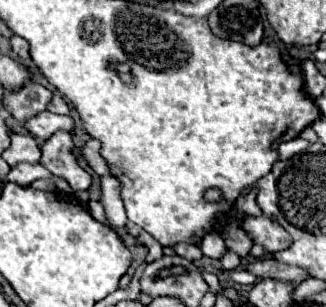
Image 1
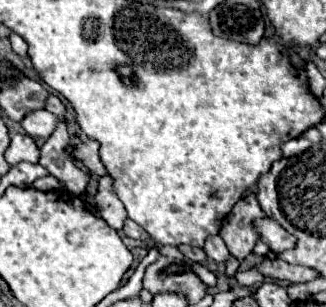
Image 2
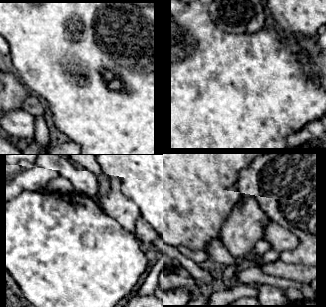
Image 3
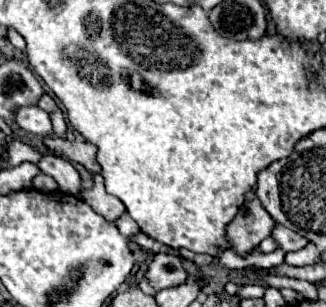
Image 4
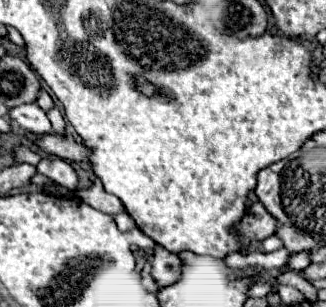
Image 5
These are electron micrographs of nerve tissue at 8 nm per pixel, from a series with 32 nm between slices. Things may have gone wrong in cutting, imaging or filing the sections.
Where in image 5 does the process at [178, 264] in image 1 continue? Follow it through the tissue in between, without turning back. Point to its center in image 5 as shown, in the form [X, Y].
[166, 267]

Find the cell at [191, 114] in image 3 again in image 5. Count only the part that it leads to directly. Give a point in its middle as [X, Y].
[181, 144]

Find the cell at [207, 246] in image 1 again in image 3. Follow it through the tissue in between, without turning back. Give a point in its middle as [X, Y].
[217, 250]

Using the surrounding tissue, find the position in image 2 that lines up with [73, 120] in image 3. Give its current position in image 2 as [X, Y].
[91, 119]

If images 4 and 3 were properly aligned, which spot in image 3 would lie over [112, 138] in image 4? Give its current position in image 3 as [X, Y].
[94, 139]

